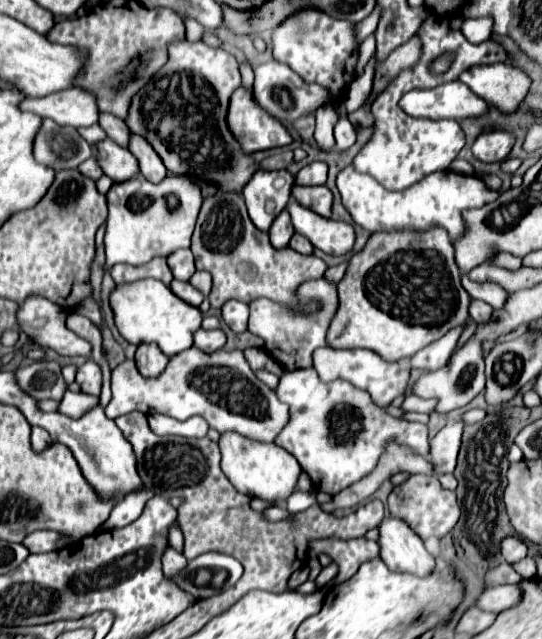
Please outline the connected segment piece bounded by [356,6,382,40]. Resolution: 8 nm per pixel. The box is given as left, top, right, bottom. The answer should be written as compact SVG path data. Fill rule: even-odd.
M378 6L378 8L368 16L368 18L364 18L364 20L356 24L356 36L358 36L358 40L364 40L366 34L374 32L374 24L378 24L380 14L382 14L382 8Z

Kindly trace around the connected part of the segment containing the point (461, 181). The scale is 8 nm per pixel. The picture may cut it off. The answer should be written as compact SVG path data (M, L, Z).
M350 164L338 174L336 184L342 194L342 204L350 212L352 220L370 234L394 230L426 232L430 228L446 228L452 244L466 234L462 212L470 208L482 208L500 196L500 192L486 188L486 184L478 176L466 176L448 170L428 174L426 178L404 190L386 190L382 188L382 184L378 184L378 180L368 174L356 172L356 168Z

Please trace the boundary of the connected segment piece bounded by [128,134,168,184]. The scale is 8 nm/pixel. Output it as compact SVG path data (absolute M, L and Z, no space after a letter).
M132 134L132 140L130 140L130 148L128 150L138 158L140 172L152 184L158 184L158 182L162 182L168 176L168 170L164 168L160 156L154 152L154 148L142 136Z

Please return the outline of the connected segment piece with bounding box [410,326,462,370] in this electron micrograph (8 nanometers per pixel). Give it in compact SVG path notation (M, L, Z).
M462 326L450 330L446 336L442 336L436 342L432 342L428 348L422 348L410 360L412 368L416 368L416 370L438 370L438 368L442 368L448 362L448 358L452 354L460 334L462 334Z

